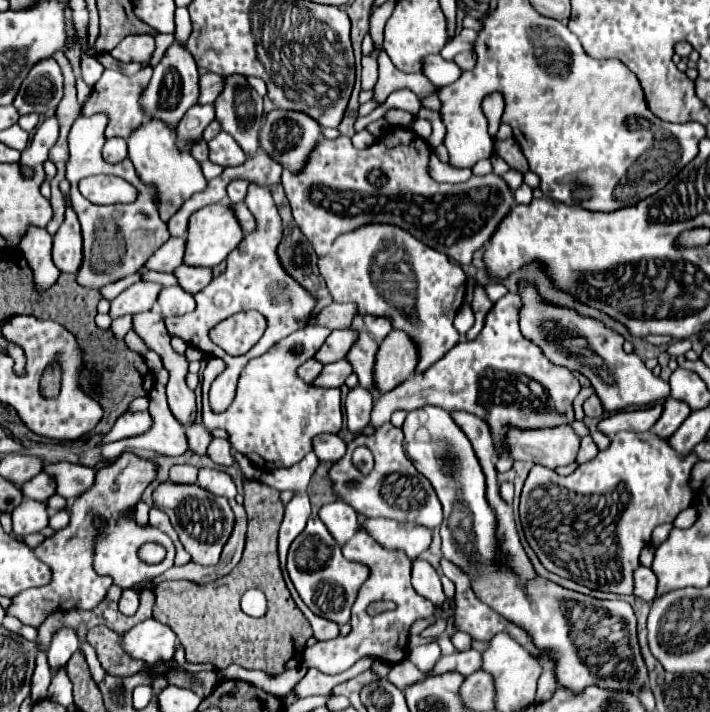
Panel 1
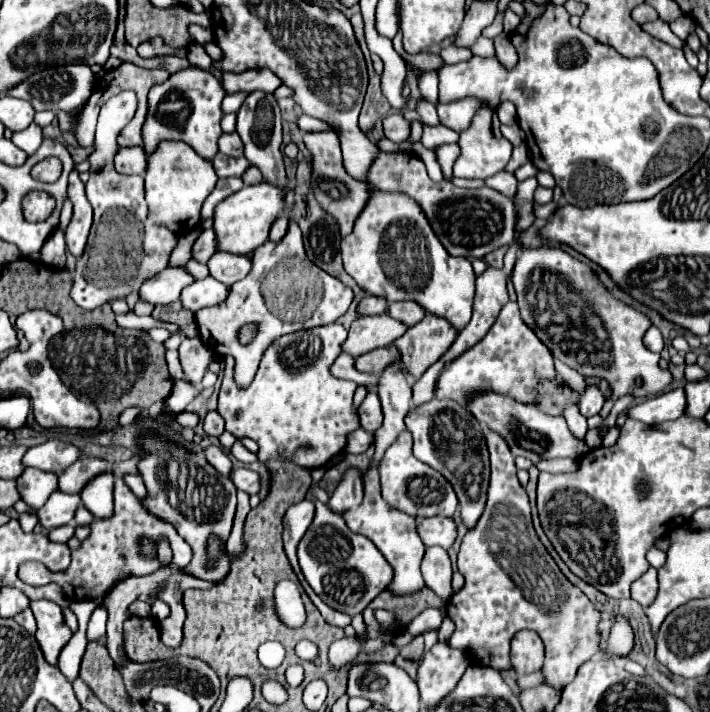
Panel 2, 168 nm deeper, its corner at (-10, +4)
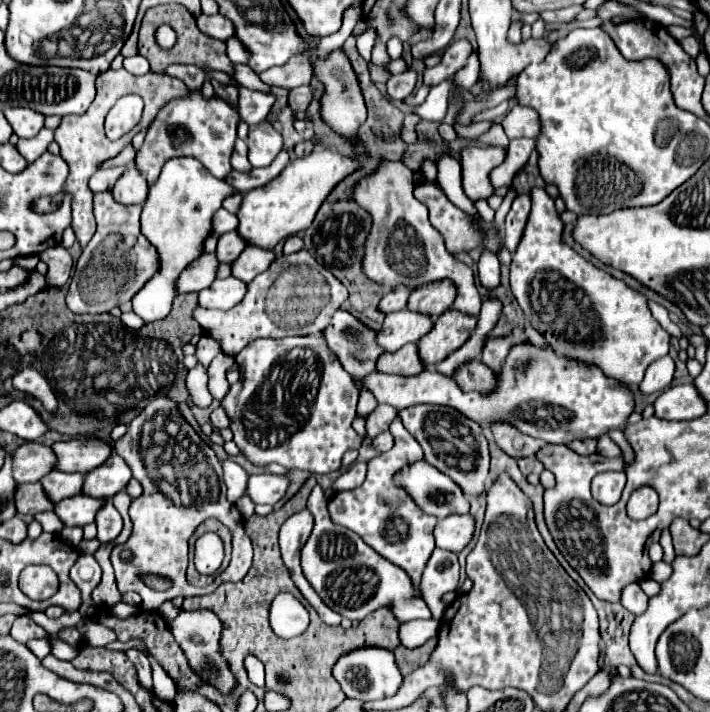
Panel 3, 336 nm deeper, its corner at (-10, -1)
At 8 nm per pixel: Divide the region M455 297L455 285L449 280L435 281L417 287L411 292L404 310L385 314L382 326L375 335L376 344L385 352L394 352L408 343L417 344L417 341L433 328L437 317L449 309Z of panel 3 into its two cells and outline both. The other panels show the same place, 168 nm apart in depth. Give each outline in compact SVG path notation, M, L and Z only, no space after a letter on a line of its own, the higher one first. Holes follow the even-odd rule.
M449 280L435 281L413 290L405 308L414 313L428 314L435 321L449 309L455 297L455 285Z
M400 310L385 314L380 330L376 332L376 344L385 352L394 352L408 343L417 341L433 328L434 320L428 314Z

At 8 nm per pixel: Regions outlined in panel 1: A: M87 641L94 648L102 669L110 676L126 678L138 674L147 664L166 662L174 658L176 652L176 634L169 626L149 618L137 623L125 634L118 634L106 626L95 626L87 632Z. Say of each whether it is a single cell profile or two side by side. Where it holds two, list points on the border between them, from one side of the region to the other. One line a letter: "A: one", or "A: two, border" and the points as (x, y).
A: two, border (121, 635), (119, 642), (122, 650), (133, 659), (141, 660), (146, 664)

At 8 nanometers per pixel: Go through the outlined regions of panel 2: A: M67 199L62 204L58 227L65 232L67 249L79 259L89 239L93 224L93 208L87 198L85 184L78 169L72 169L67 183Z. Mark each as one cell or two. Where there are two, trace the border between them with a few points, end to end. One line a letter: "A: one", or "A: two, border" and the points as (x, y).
A: two, border (67, 198), (72, 205), (73, 212), (65, 231)

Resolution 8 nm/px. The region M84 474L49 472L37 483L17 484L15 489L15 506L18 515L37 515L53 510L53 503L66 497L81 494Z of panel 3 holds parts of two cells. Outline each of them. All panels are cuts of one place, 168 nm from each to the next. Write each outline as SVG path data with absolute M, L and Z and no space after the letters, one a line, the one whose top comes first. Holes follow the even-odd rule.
M53 469L47 476L39 479L39 484L43 485L44 494L47 494L53 503L57 503L66 497L81 494L83 481L82 473L63 473Z
M37 483L17 484L15 489L15 506L18 515L37 515L53 510L53 501L44 494L43 485Z

